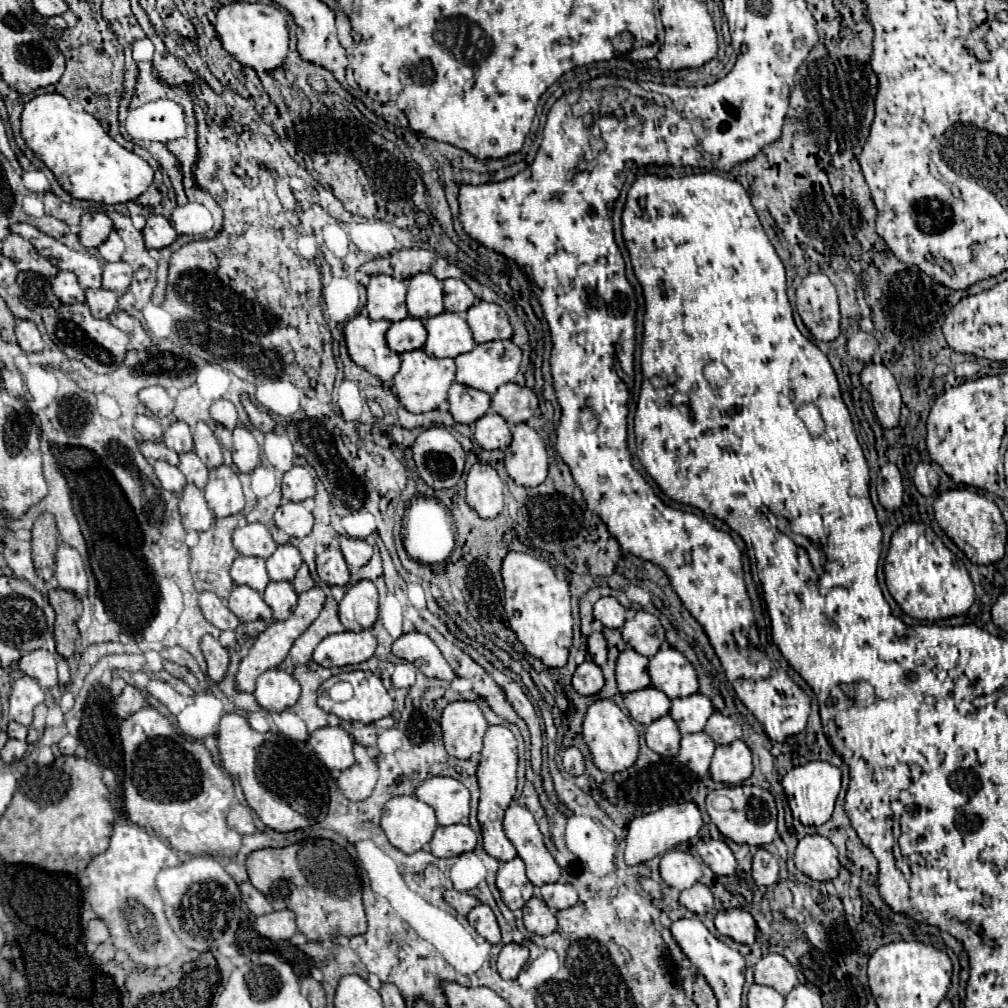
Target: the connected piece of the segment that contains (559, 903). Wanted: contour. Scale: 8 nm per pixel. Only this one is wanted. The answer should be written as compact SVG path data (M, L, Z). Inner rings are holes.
M562 882L544 884L540 888L540 894L542 900L548 904L548 908L552 910L566 910L578 902L578 892L572 884L562 884Z

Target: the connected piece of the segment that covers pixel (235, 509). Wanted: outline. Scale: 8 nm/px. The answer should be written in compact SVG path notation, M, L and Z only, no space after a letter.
M224 464L210 472L210 480L204 492L206 492L206 502L214 510L216 518L238 514L246 504L238 476Z

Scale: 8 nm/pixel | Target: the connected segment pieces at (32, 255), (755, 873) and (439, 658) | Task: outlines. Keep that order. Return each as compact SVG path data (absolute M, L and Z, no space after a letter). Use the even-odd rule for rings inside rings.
M8 234L4 238L2 254L8 256L16 264L18 270L30 270L30 272L42 274L46 278L52 278L52 276L58 274L58 268L52 266L48 258L40 256L36 252L36 248L28 240L18 236L18 234Z
M760 848L754 854L754 860L752 860L752 878L760 886L770 886L770 884L774 884L778 880L778 862L764 848Z
M422 632L402 634L398 640L394 640L392 654L412 662L420 672L430 678L452 680L456 676L450 664L444 660L442 652L436 648L436 644Z

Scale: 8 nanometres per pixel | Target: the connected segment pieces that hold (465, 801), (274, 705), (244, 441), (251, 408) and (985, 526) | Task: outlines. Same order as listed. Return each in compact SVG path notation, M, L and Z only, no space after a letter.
M442 776L428 778L416 788L414 796L434 808L438 824L442 826L468 820L470 792L462 782L454 778L442 778Z
M282 668L266 670L256 680L254 698L270 714L292 708L300 696L300 684Z
M238 426L234 430L234 450L232 460L240 472L252 472L260 464L260 448L250 430Z
M242 396L242 398L244 398L244 400L242 400L242 404L244 404L244 408L246 408L248 416L250 416L252 426L254 426L256 430L260 430L262 434L272 432L272 430L276 428L276 422L270 418L270 414L268 414L266 410L262 410L262 408L258 408L258 406L254 406L254 404L250 404L250 402L246 400L248 396Z
M948 490L934 502L934 518L972 564L994 564L1004 556L1006 524L998 506L974 490Z

